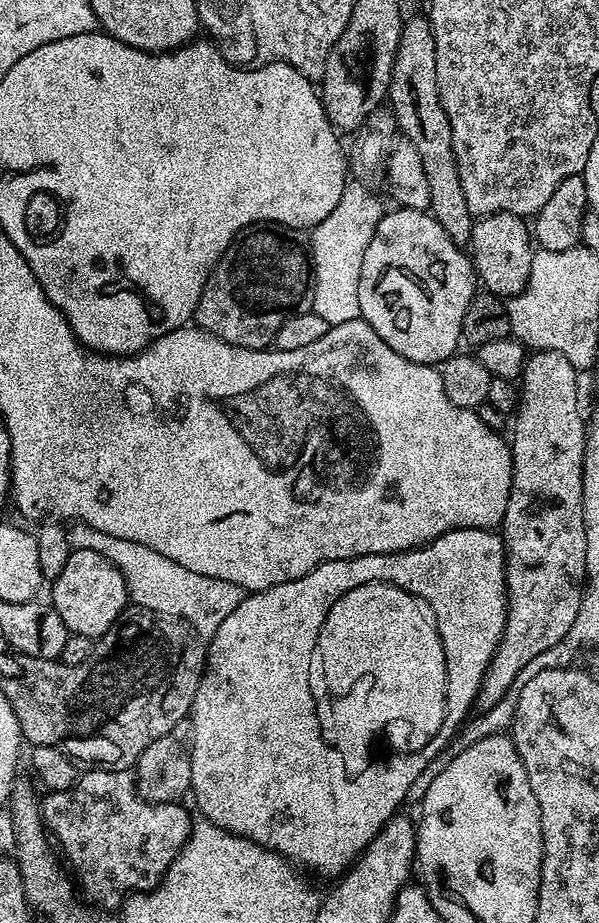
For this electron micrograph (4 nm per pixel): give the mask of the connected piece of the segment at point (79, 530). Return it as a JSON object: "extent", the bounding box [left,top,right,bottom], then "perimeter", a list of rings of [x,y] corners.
{"extent":[67,522,245,636],"perimeter":[[[79,522],[73,523],[71,527],[67,529],[69,545],[73,549],[94,550],[109,560],[122,574],[128,599],[136,608],[148,608],[163,616],[176,616],[195,628],[199,636],[213,636],[218,626],[222,626],[222,622],[226,622],[226,618],[234,614],[237,606],[244,601],[245,589],[234,582],[208,578],[206,574],[194,574],[194,570],[178,566],[178,562],[166,558],[166,554],[150,550],[150,546],[142,546],[126,538],[114,538],[114,534],[102,534],[102,530],[94,530]]]}

